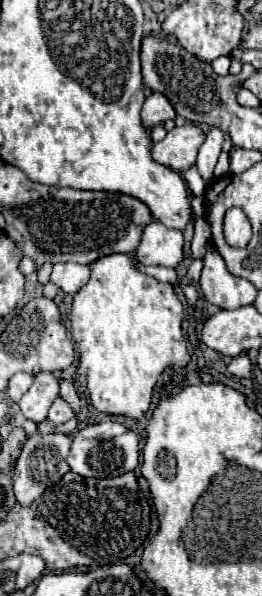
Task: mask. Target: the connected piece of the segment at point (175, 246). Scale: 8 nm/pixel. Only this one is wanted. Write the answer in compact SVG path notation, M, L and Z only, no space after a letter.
M153 221L143 231L143 239L137 247L137 259L143 265L175 269L183 261L183 233Z

